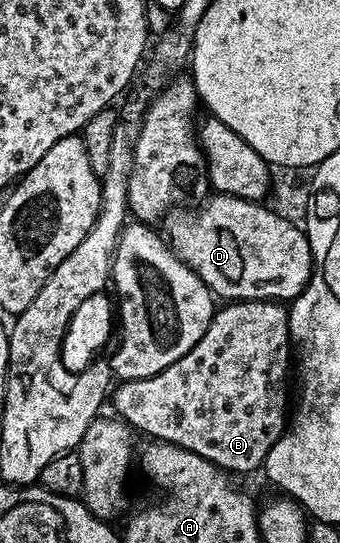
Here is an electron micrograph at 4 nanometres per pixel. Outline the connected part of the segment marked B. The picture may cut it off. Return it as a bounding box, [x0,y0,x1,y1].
[112,300,292,475]

